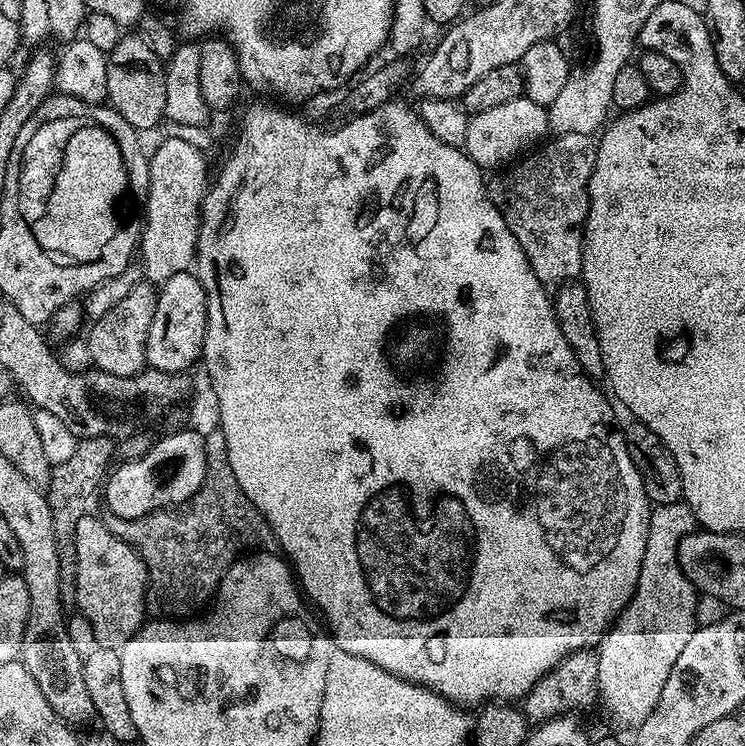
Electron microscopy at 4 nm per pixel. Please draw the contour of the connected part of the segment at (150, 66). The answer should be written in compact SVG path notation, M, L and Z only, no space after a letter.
M139 34L121 35L118 46L114 46L114 50L107 53L107 103L137 130L154 127L159 120L165 119L165 71L166 68L161 57L156 56L154 50L150 50L150 46L145 42L143 36Z

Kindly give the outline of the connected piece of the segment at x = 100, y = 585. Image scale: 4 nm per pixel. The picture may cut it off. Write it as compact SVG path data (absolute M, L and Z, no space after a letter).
M86 514L76 527L76 603L92 627L95 643L119 649L146 620L144 589L148 575L136 549L123 535L115 536L98 517Z

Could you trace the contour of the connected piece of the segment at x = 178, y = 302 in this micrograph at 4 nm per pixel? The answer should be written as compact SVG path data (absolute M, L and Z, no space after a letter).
M191 271L174 274L158 288L154 319L150 321L150 334L146 334L147 367L173 374L187 373L187 368L201 359L207 325L208 299L199 276Z

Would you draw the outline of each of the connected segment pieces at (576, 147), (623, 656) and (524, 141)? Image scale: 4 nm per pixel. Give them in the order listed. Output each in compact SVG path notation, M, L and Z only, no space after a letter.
M556 134L496 174L501 176L493 180L491 177L487 181L488 197L492 199L492 205L500 211L506 226L510 226L510 234L518 238L518 246L522 246L530 262L530 270L534 270L536 277L546 286L575 281L582 273L584 223L588 217L588 187L594 174L596 145L597 141L586 134Z
M658 504L648 514L648 541L646 554L642 554L642 570L638 578L636 595L624 607L615 624L600 638L598 645L598 678L596 690L599 703L608 707L608 712L620 724L639 726L658 706L658 698L662 698L662 688L666 686L666 678L670 678L670 670L674 670L674 662L678 662L678 654L690 642L690 634L698 627L696 620L696 596L698 589L676 561L676 547L686 534L697 531L696 515L687 504Z
M522 95L514 102L506 102L502 106L475 113L469 119L466 145L468 157L482 170L496 167L499 169L527 153L533 146L539 145L549 132L548 109L538 106L538 102L530 102L527 96Z

